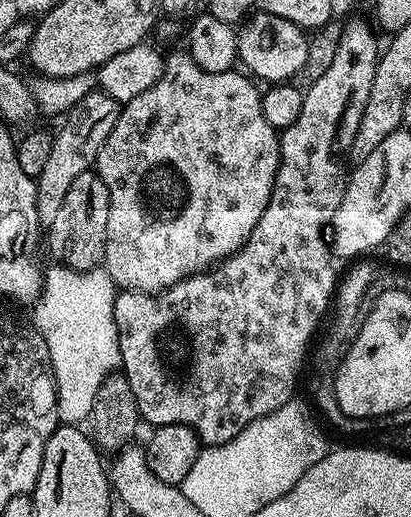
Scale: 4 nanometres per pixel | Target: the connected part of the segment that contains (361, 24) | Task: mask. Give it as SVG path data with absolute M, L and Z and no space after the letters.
M349 21L343 25L331 67L319 79L308 82L299 119L291 127L280 130L281 158L271 199L240 251L212 269L193 273L159 293L121 291L114 296L113 314L121 352L119 365L127 383L131 383L140 420L144 424L146 421L149 427L185 425L197 434L202 446L222 445L235 439L255 419L271 415L271 411L294 400L293 388L301 364L304 361L306 364L307 350L315 337L313 332L321 316L330 312L339 282L327 230L345 194L347 173L341 170L340 157L352 150L377 70L378 34L366 21Z

